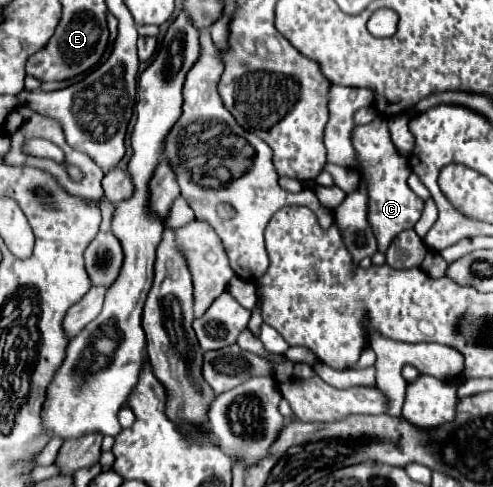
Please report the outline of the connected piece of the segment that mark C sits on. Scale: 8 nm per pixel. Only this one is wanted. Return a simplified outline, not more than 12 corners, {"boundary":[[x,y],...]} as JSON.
{"boundary":[[388,121],[356,127],[378,251],[422,215]]}

